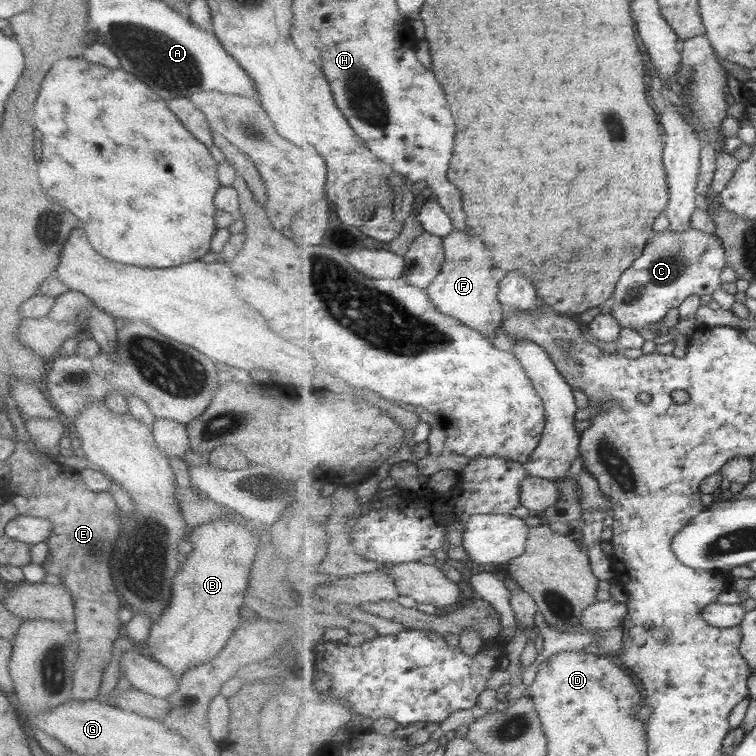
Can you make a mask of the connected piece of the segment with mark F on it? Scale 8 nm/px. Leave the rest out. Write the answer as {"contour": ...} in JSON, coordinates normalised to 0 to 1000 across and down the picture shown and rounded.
{"contour":[[[599,304],[586,315],[589,347],[583,362],[567,377],[566,388],[574,405],[583,415],[591,415],[604,423],[636,438],[649,452],[657,450],[660,435],[665,429],[667,405],[661,398],[661,362],[656,354],[652,333],[639,323],[634,312],[612,310]]]}

